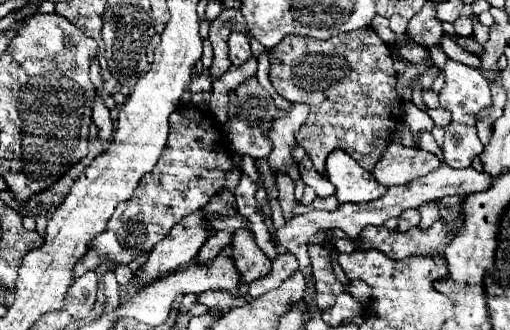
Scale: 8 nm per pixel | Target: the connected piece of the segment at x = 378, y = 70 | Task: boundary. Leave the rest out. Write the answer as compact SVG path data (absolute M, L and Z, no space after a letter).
M364 27L350 33L340 33L332 39L318 41L312 37L290 35L268 51L270 55L270 83L278 95L292 103L306 103L310 107L310 117L296 131L298 143L310 155L314 169L324 177L326 175L326 157L334 149L348 153L360 167L372 171L378 163L386 141L376 141L374 133L388 133L402 123L402 103L396 93L396 71L392 67L392 53L388 45L374 33L372 27Z

